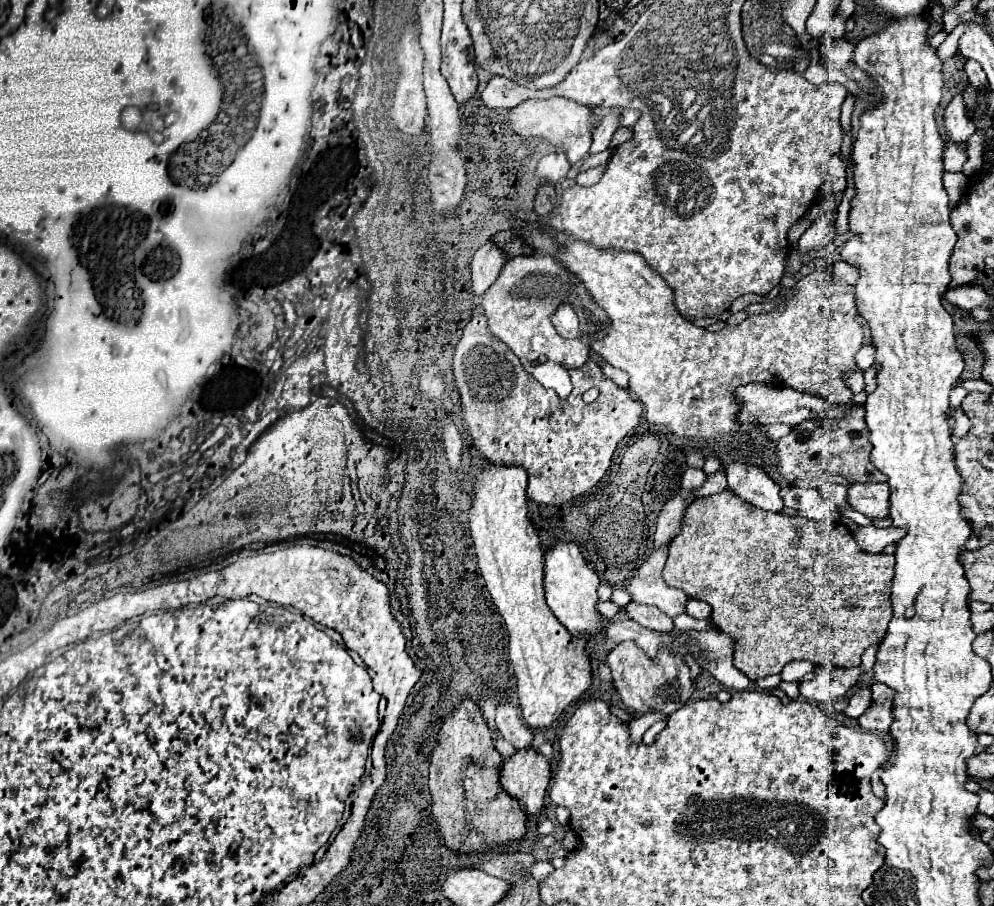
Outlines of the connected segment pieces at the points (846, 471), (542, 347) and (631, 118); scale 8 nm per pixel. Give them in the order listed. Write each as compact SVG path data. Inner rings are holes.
M858 414L836 420L802 422L776 444L778 470L782 478L788 480L792 486L820 488L824 498L828 498L826 494L834 492L848 492L846 486L849 487L854 482L886 482L886 476L870 464L870 450L870 432L864 418Z
M516 256L508 260L498 280L482 296L482 306L492 334L518 354L526 372L530 372L544 388L556 390L560 398L566 398L572 392L568 370L580 368L590 360L588 344L596 338L596 334L600 338L600 334L608 328L608 316L600 304L594 302L570 270L562 268L550 256ZM528 278L540 278L540 294L528 294ZM544 286L548 286L548 294L544 294ZM562 300L572 304L580 318L580 336L574 340L562 338L552 324L552 316ZM542 356L548 360L542 360Z
M613 109L613 112L620 112L622 114L622 118L620 119L620 127L634 125L641 116L641 113L634 109L623 109L622 112L618 109Z

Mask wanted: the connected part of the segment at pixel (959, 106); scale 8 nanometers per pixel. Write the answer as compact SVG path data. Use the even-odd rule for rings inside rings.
M958 94L950 100L950 104L944 110L944 126L946 126L946 132L948 132L948 142L960 144L976 132L976 124L974 124L974 120L968 112L970 110L964 104L962 94Z

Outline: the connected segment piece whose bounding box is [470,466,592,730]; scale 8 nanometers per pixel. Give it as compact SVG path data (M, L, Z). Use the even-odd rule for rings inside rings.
M490 466L476 476L476 490L470 508L470 532L478 556L478 568L486 582L486 588L500 610L506 630L508 630L508 654L516 676L516 694L520 698L520 710L524 722L532 730L550 728L560 714L576 702L592 684L592 666L590 658L584 652L584 642L574 644L572 634L560 626L552 610L544 602L544 550L534 526L528 520L526 506L526 486L528 476L522 468L498 468Z

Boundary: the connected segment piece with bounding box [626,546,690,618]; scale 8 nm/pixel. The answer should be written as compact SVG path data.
M668 546L656 548L650 558L634 572L628 580L628 592L636 604L648 604L660 608L670 618L686 614L686 602L690 600L686 592L672 588L662 578L662 566L668 556Z

